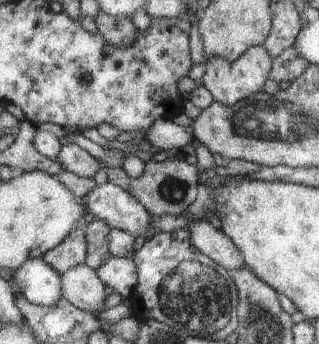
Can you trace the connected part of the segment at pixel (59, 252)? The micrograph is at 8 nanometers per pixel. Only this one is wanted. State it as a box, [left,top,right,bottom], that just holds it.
[41,228,87,275]

